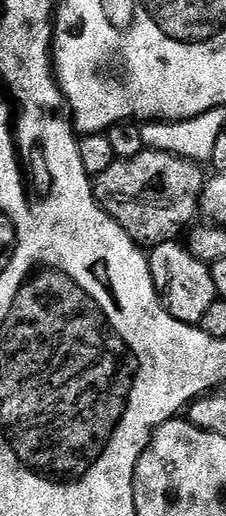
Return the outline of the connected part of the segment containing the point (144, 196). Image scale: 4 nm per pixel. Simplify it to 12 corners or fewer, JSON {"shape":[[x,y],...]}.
{"shape":[[169,152],[116,159],[92,195],[134,243],[198,216],[203,167]]}

